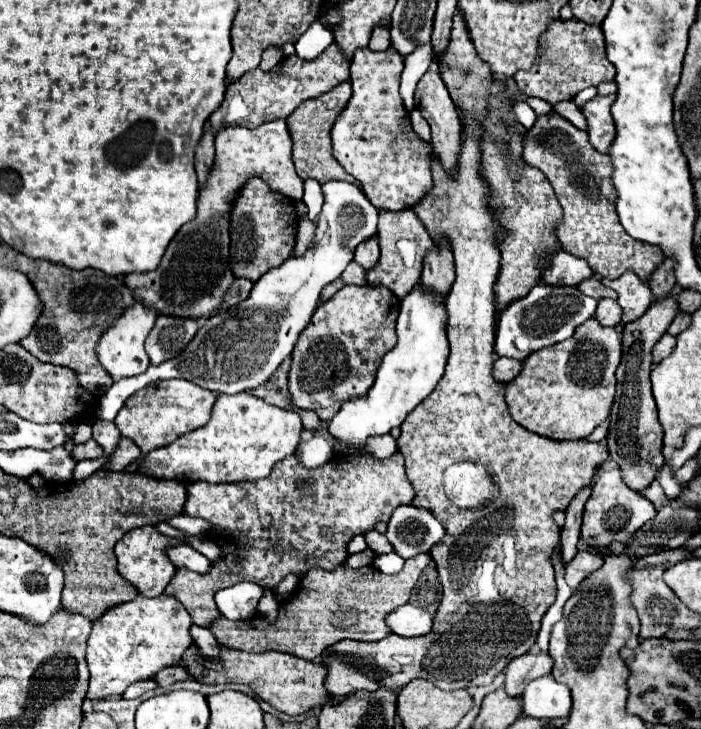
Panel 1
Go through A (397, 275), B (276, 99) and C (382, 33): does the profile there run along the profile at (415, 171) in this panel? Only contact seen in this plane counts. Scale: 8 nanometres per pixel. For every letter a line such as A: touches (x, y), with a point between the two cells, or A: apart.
A: touches (395, 210)
B: touches (348, 71)
C: touches (377, 51)

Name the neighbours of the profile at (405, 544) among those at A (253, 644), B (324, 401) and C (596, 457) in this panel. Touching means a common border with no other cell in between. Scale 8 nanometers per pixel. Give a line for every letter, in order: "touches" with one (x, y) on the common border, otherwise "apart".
A: touches (417, 555)
B: apart
C: touches (437, 519)

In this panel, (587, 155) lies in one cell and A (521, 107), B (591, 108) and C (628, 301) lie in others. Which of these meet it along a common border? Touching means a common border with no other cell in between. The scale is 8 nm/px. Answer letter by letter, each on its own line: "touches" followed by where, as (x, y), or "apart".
A: touches (533, 123)
B: touches (593, 146)
C: touches (626, 271)

